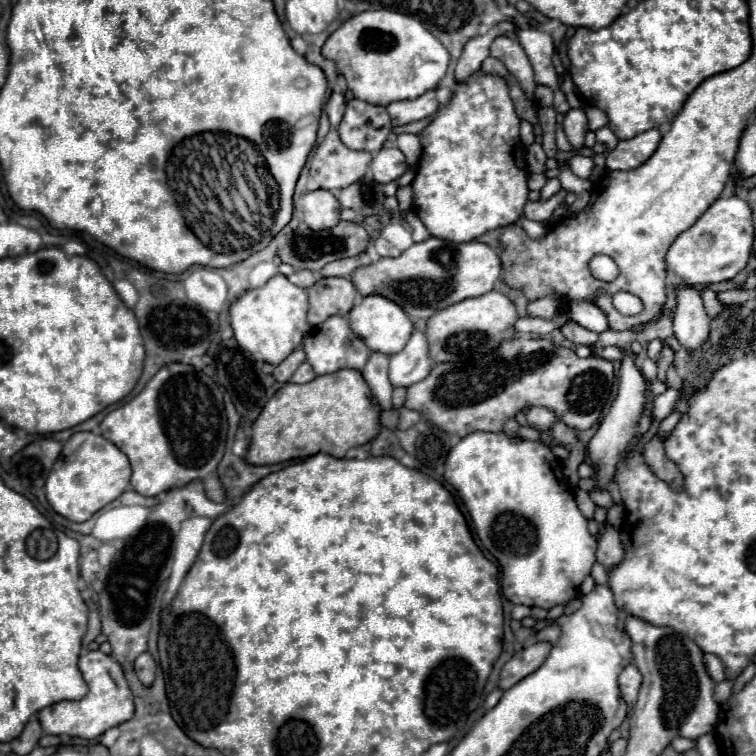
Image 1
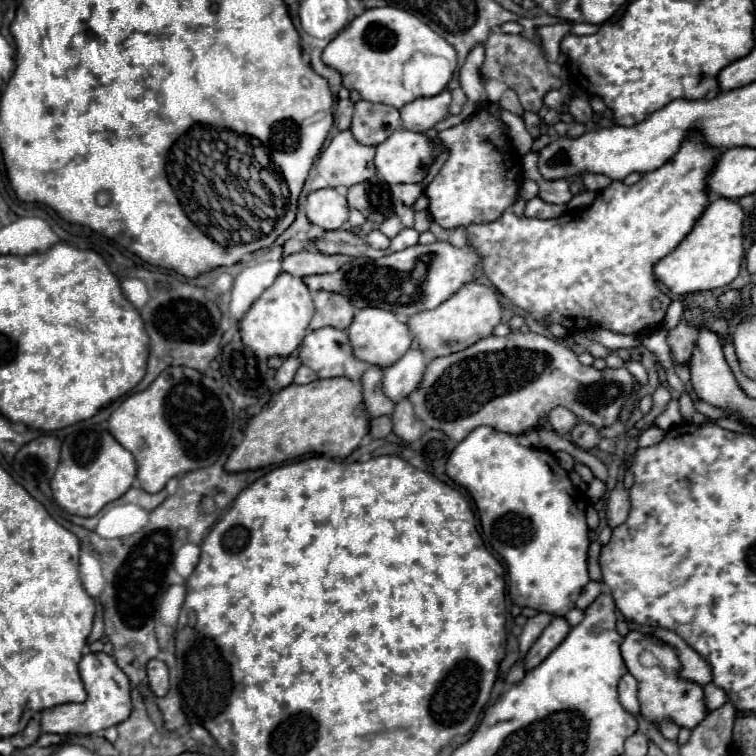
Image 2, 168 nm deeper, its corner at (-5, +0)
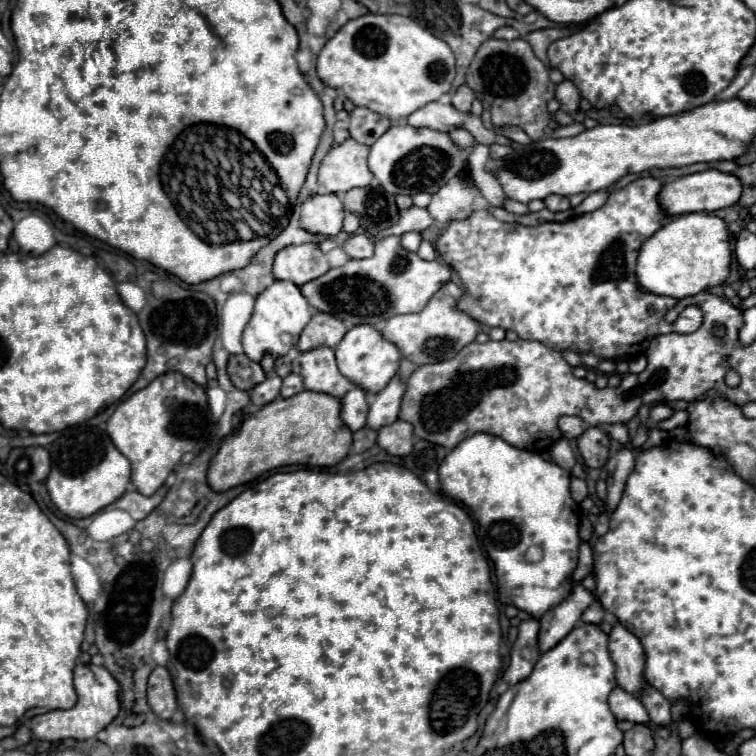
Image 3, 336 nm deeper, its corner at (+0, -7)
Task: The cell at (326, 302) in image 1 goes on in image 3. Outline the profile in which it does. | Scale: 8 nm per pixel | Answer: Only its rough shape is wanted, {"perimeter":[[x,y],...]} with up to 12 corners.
{"perimeter":[[316,313],[296,349],[334,347],[346,327],[332,315]]}

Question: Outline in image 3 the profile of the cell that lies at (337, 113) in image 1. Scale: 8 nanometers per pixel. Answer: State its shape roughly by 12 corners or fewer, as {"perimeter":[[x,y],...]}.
{"perimeter":[[340,111],[334,125],[334,141],[344,143],[348,135],[348,113]]}

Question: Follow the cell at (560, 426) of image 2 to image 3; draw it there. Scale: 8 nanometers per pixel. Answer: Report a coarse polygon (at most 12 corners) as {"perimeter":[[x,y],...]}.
{"perimeter":[[562,417],[558,427],[566,439],[576,439],[586,425],[580,417]]}

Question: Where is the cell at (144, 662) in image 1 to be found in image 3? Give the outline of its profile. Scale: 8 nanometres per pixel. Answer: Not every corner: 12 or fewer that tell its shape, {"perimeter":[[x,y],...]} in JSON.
{"perimeter":[[166,667],[148,681],[148,705],[160,719],[172,719],[176,695]]}

